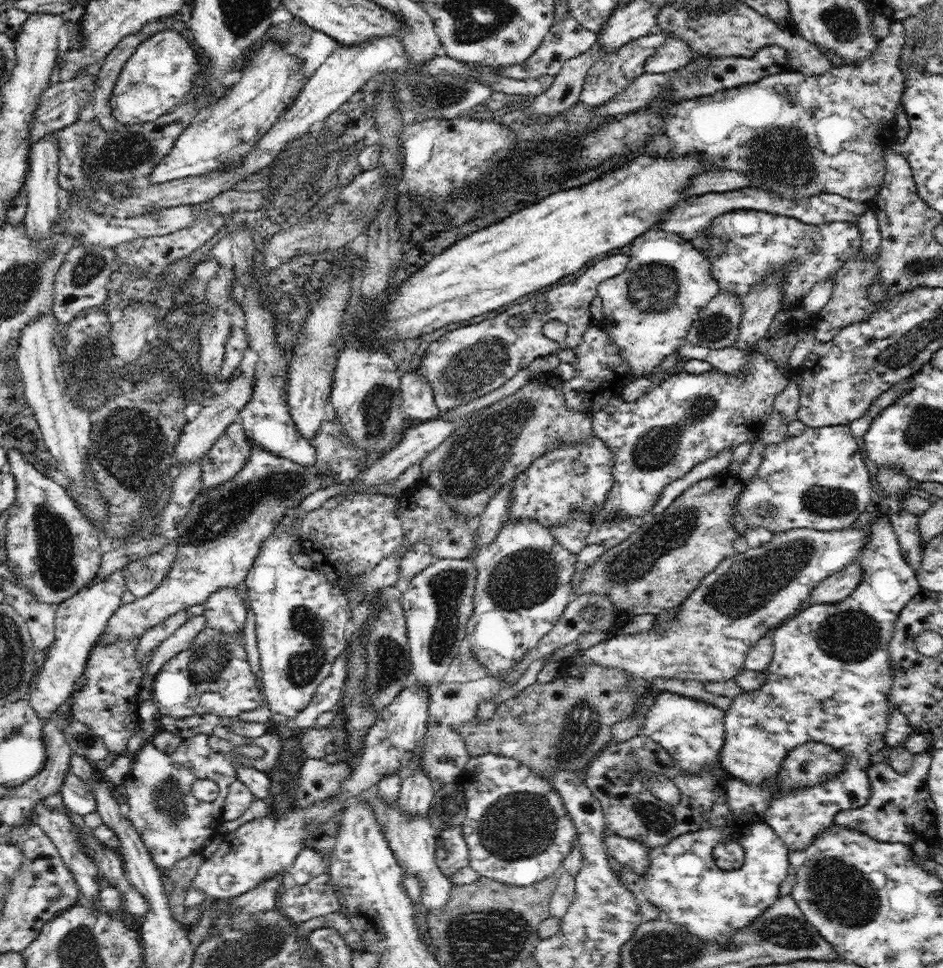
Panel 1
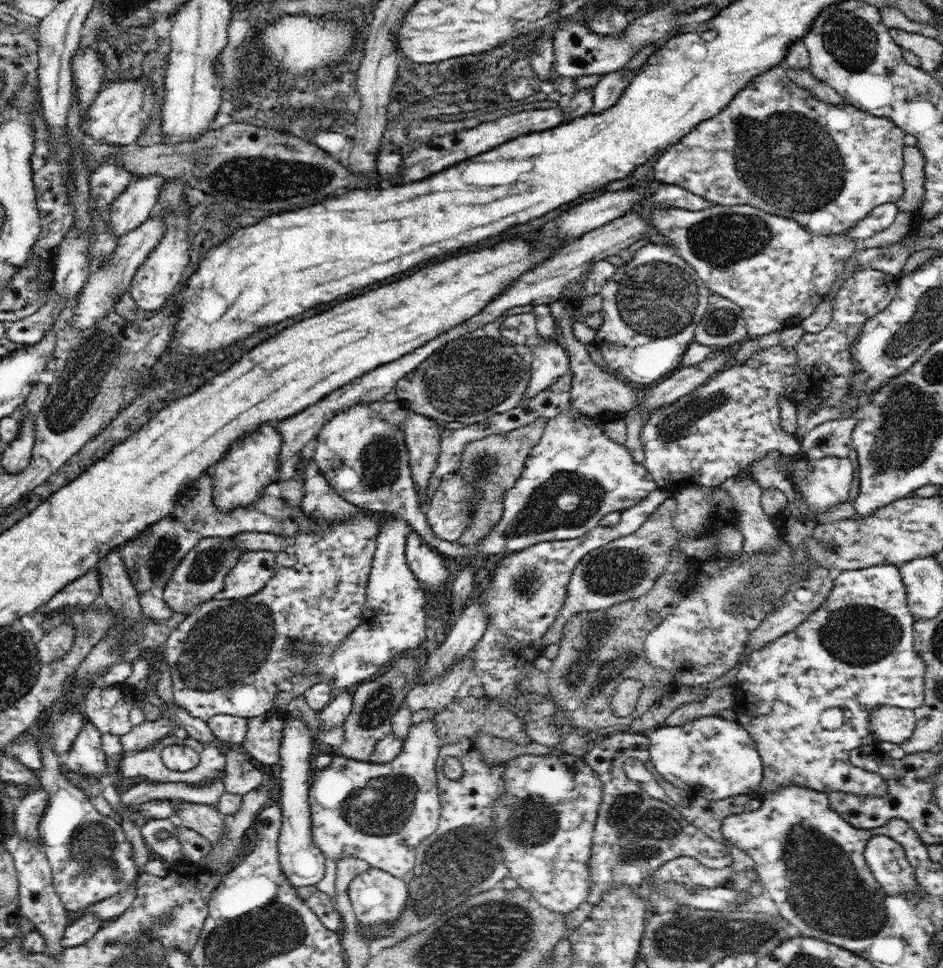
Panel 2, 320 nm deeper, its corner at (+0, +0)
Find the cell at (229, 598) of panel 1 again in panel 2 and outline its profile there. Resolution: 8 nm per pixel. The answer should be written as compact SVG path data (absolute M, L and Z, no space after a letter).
M245 550L234 568L228 572L220 597L246 598L260 592L276 573L277 567L272 551Z

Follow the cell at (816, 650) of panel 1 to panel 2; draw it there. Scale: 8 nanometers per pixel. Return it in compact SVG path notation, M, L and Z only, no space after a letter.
M876 564L876 566L868 566L868 568L860 568L860 570L841 571L835 574L833 579L833 587L829 592L827 599L817 608L802 624L796 627L796 630L787 632L784 636L772 640L770 644L766 644L760 650L754 650L752 654L748 654L747 658L740 662L740 669L736 674L735 684L733 687L733 707L736 714L736 721L746 729L752 741L756 744L757 752L760 754L763 764L763 778L759 785L757 794L763 798L778 788L784 786L802 786L810 788L821 793L829 792L848 792L862 796L880 796L883 797L887 793L886 782L878 773L868 772L866 770L853 767L849 760L851 751L859 746L878 745L875 736L869 731L869 718L871 712L882 705L892 705L900 708L915 709L925 701L925 667L921 663L919 654L915 649L915 640L913 637L913 626L915 620L912 611L907 605L907 592L903 583L902 575L899 567L893 564Z

